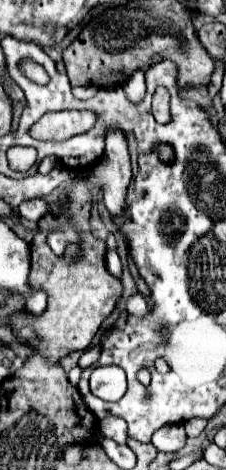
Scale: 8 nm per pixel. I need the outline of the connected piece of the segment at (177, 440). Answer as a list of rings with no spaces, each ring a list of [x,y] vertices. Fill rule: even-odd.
[[[167,425],[167,427],[161,427],[159,431],[155,431],[153,445],[161,453],[177,453],[183,449],[185,439],[187,439],[187,435],[185,435],[183,425]]]

